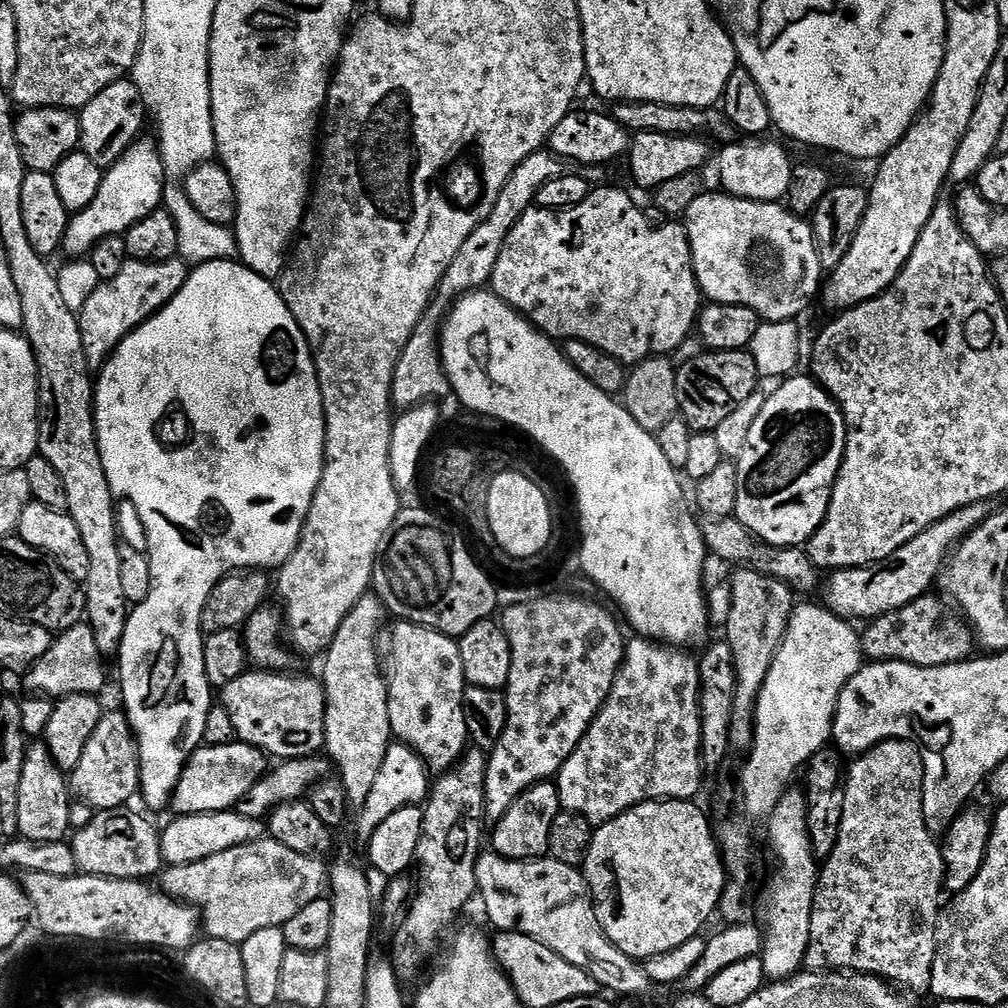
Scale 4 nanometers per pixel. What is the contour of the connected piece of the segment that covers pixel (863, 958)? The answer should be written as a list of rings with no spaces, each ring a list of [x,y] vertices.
[[[887,740],[878,746],[874,746],[869,752],[861,752],[855,757],[856,760],[848,768],[848,776],[843,781],[842,787],[846,790],[846,806],[842,806],[842,830],[838,830],[838,846],[834,846],[834,850],[828,855],[827,860],[823,861],[820,868],[820,880],[816,883],[816,897],[814,898],[814,914],[810,918],[810,946],[806,950],[806,958],[804,959],[804,968],[809,972],[865,972],[867,976],[878,976],[881,980],[891,982],[893,985],[899,986],[901,989],[907,990],[912,994],[927,993],[932,986],[932,963],[936,961],[936,934],[931,927],[920,929],[920,907],[923,904],[932,904],[936,900],[936,891],[941,891],[942,881],[944,879],[944,854],[941,845],[938,843],[937,837],[932,835],[932,831],[928,829],[928,817],[926,815],[926,805],[924,803],[924,757],[921,749],[917,747],[911,740]]]

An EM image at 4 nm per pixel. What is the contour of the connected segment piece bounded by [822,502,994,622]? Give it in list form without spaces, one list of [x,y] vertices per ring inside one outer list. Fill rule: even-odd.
[[[991,503],[971,504],[946,518],[942,518],[934,526],[930,526],[922,534],[918,534],[906,546],[902,546],[885,560],[877,564],[867,564],[865,568],[842,568],[831,573],[823,585],[823,603],[828,611],[843,616],[849,621],[864,620],[871,622],[887,612],[898,610],[918,597],[925,595],[928,588],[937,583],[940,570],[944,567],[950,553],[965,536],[978,527],[984,519],[994,511]]]

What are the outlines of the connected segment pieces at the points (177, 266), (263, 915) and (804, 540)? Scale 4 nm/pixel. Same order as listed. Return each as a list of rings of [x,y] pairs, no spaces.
[[[129,258],[116,277],[99,281],[78,313],[89,369],[103,368],[109,356],[139,324],[146,323],[152,315],[165,308],[188,281],[189,271],[189,265],[179,258],[166,262],[142,262]]]
[[[265,838],[263,840],[255,840],[249,844],[238,846],[234,850],[222,850],[222,854],[214,854],[210,858],[206,858],[200,862],[190,862],[189,864],[173,864],[163,869],[162,875],[159,877],[158,884],[163,892],[174,900],[182,900],[185,904],[192,905],[200,911],[203,927],[206,929],[207,935],[213,940],[225,940],[231,944],[243,944],[246,938],[250,938],[250,934],[258,934],[258,930],[266,930],[267,928],[283,928],[286,922],[290,922],[290,918],[294,918],[294,914],[298,914],[298,910],[302,910],[302,906],[306,906],[306,902],[314,902],[321,899],[323,890],[326,888],[326,864],[324,868],[323,859],[316,856],[303,856],[301,852],[290,850],[290,846],[282,846],[282,842]]]
[[[789,375],[783,382],[776,384],[778,386],[772,393],[770,391],[767,393],[764,405],[762,406],[762,414],[758,414],[758,418],[754,418],[754,426],[750,426],[750,434],[746,438],[746,446],[742,446],[742,454],[735,457],[734,460],[738,474],[736,519],[740,520],[742,526],[749,528],[758,538],[762,538],[774,546],[786,546],[787,548],[799,548],[807,545],[812,535],[822,526],[822,522],[828,513],[830,498],[832,497],[832,487],[836,481],[836,475],[840,469],[840,463],[844,457],[846,442],[848,441],[848,427],[844,421],[844,412],[841,410],[839,404],[836,403],[835,398],[811,375],[798,375]]]

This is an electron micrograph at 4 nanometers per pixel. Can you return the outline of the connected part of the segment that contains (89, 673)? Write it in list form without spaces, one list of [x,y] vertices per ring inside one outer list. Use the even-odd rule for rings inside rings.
[[[87,622],[75,624],[59,633],[53,639],[50,650],[38,658],[27,672],[23,673],[22,680],[32,694],[39,694],[49,698],[73,696],[74,694],[100,694],[107,682],[108,676],[104,673],[105,657],[98,650],[98,642],[92,633],[92,627]]]

